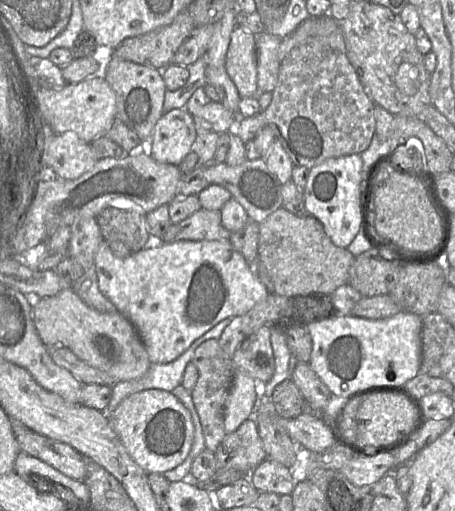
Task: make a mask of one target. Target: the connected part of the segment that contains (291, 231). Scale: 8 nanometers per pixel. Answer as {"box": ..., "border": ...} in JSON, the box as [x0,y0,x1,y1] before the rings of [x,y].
{"box":[257,207,354,295],"border":[[[280,207],[259,223],[257,259],[265,267],[276,295],[331,294],[348,283],[354,257],[348,248],[336,246],[322,223],[311,215],[297,216]]]}

